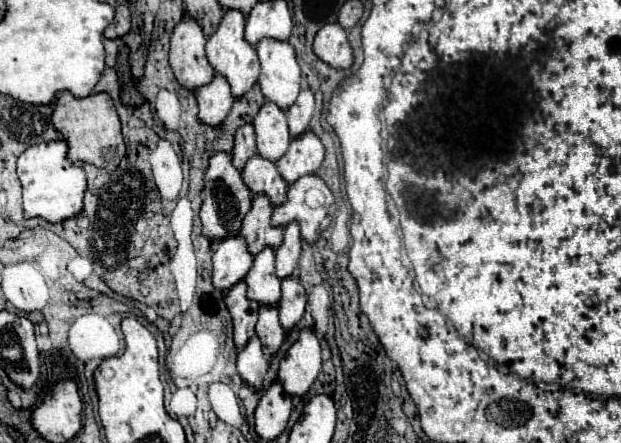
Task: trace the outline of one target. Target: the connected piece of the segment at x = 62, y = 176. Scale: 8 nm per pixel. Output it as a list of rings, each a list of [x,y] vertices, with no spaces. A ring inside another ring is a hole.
[[[63,140],[27,148],[17,160],[17,176],[23,186],[25,218],[37,216],[47,222],[63,222],[83,210],[83,194],[87,188],[87,178],[79,164],[67,160],[67,144]]]

